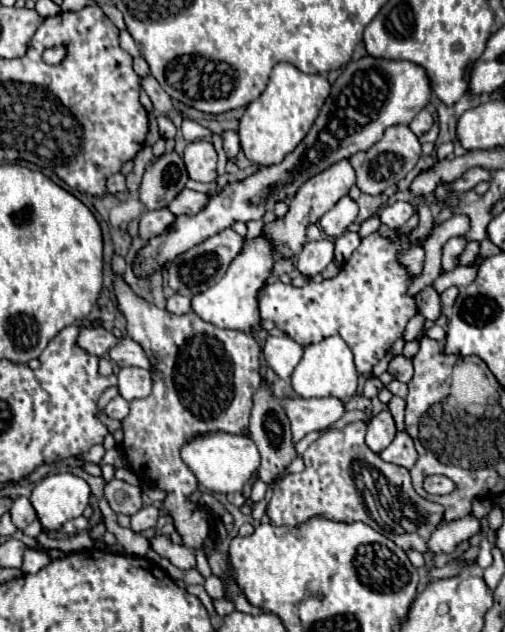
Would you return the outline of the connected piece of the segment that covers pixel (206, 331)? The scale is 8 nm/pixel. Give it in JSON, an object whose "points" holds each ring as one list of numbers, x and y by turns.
{"points":[[113,273,113,289,117,297,117,307,127,319,127,335,143,347,151,361,151,377,153,377,153,391,143,399,135,399,131,403,129,415,123,419,123,443,121,449,125,453,127,465,145,481,151,481,157,489,165,491,163,507,173,517,173,525,181,535,183,543,189,549,197,549,205,553,207,541,213,539,213,525,211,515,205,507,195,505,189,501,189,495,199,487,197,477,189,469,189,465,181,459,181,449,193,441,195,437,223,431,233,435,245,435,249,431,249,417,253,409,253,395,261,389,261,373,259,373,259,355,261,345,259,341,243,331,219,329,193,311,185,315,173,315,165,309,155,307,153,303,141,299,133,293,133,289,125,283,119,273]]}

